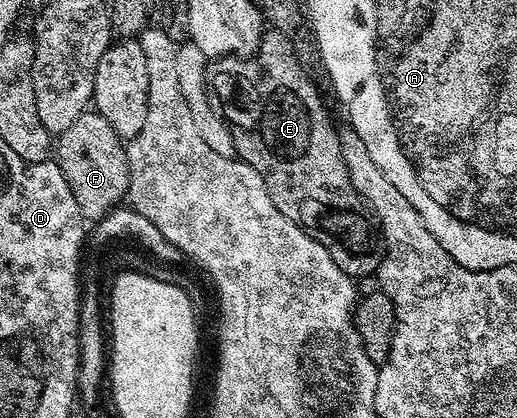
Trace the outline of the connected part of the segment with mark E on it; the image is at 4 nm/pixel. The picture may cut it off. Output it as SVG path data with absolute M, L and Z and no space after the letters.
M270 28L253 56L216 58L208 66L207 84L233 130L236 156L259 171L275 207L323 243L346 275L372 278L383 256L378 226L351 183L339 147L338 126L333 126L289 41L286 34Z

